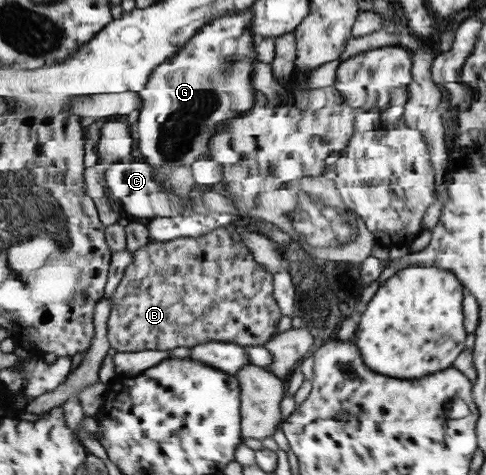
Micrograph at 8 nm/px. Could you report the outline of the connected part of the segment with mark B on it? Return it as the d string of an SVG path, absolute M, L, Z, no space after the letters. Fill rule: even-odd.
M220 227L214 231L208 232L199 238L181 237L169 242L151 241L144 247L137 249L133 254L133 260L126 267L112 298L112 311L109 317L108 337L111 346L118 352L139 352L146 350L166 351L176 349L176 347L196 347L209 341L224 341L226 343L236 343L242 347L264 346L276 333L278 321L283 312L280 309L279 302L275 298L275 275L266 270L249 248L242 242L237 242L233 238L233 233L227 227Z

